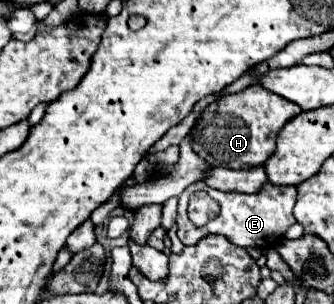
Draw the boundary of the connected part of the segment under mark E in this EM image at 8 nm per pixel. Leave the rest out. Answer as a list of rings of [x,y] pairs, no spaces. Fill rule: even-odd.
[[[195,182],[191,186],[185,188],[185,192],[179,196],[179,212],[177,212],[177,236],[185,246],[197,244],[199,238],[205,238],[209,234],[217,234],[217,236],[225,236],[229,242],[233,242],[235,246],[241,248],[269,248],[271,244],[275,244],[279,238],[283,238],[283,234],[287,232],[289,226],[295,224],[295,216],[293,216],[293,206],[295,206],[295,198],[297,198],[297,190],[295,186],[275,186],[275,184],[265,184],[263,190],[259,194],[241,194],[241,192],[219,192],[209,188],[203,182]],[[195,190],[205,190],[209,192],[211,198],[215,198],[221,204],[221,212],[219,216],[205,224],[205,226],[195,226],[188,218],[187,202],[189,196]]]

